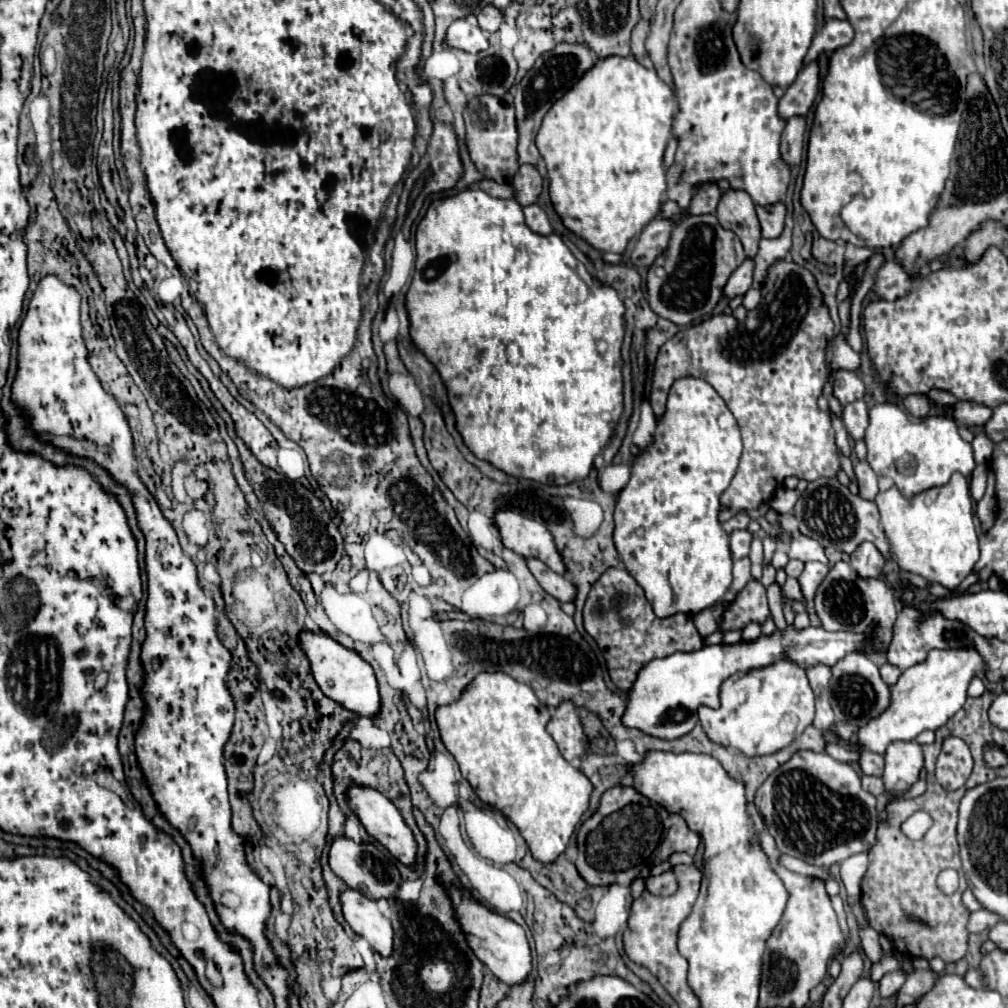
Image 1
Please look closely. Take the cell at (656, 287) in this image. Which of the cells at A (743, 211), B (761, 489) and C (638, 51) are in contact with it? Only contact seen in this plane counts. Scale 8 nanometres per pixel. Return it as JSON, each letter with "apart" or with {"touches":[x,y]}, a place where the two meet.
{"A":{"touches":[733,232]},"B":{"touches":[696,322]},"C":"apart"}

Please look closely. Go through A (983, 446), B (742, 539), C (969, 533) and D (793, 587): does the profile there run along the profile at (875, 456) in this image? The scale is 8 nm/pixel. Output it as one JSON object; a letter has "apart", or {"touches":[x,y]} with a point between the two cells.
{"A":{"touches":[973,453]},"B":"apart","C":{"touches":[928,488]},"D":"apart"}

